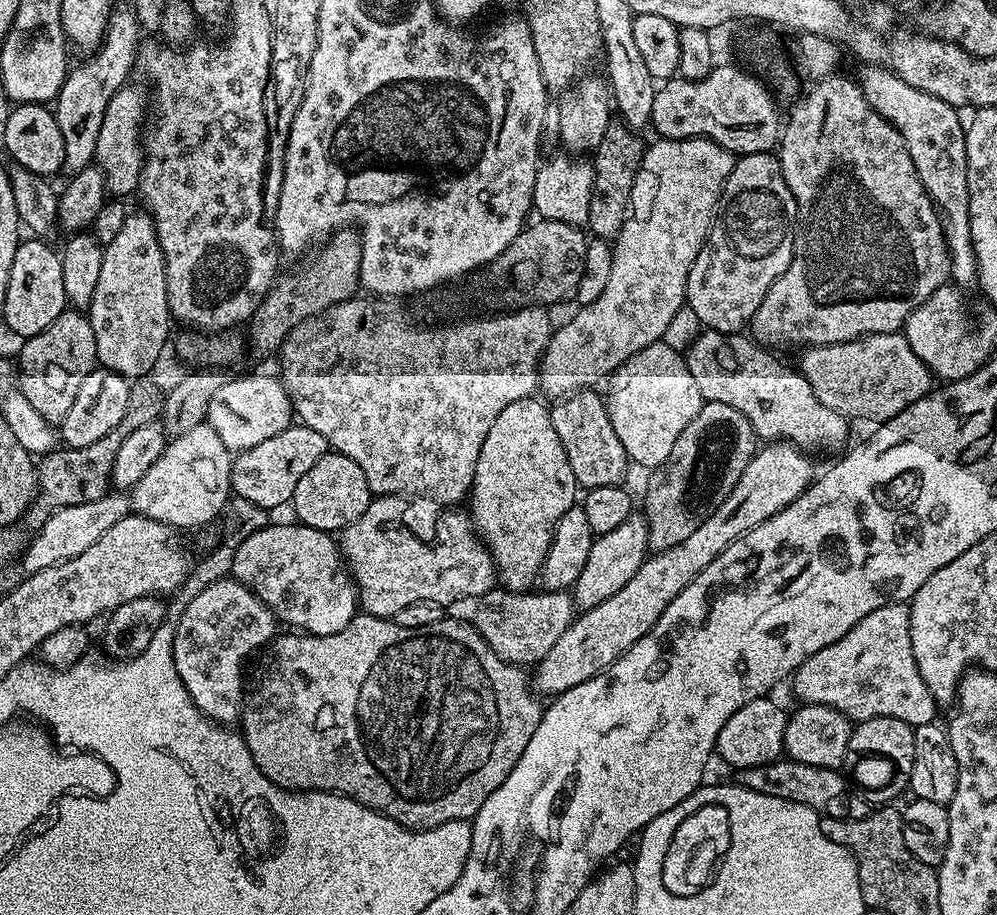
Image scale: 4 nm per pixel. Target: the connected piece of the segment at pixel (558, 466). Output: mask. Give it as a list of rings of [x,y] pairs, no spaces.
[[[535,395],[518,398],[518,402],[510,402],[510,406],[498,414],[494,426],[490,426],[490,434],[486,434],[486,442],[482,442],[482,454],[478,454],[470,493],[472,527],[492,555],[499,583],[510,592],[528,592],[539,581],[558,518],[578,500],[574,470],[570,470],[566,450],[562,450],[562,441],[554,430],[549,405],[544,405],[543,399],[536,399]]]

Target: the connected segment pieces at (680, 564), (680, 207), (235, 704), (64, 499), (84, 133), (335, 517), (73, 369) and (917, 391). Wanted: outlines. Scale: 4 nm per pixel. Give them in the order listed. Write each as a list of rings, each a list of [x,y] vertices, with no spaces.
[[[768,442],[757,451],[752,457],[750,466],[738,478],[738,486],[730,490],[726,502],[690,534],[690,538],[678,542],[678,546],[670,546],[670,550],[649,555],[648,559],[642,562],[638,574],[618,590],[618,594],[613,594],[611,598],[606,598],[593,608],[585,608],[573,619],[572,625],[554,642],[550,649],[550,654],[542,658],[540,663],[535,665],[536,680],[534,676],[534,688],[537,693],[545,692],[548,698],[555,698],[561,692],[570,690],[578,686],[578,682],[586,682],[594,678],[602,670],[609,668],[614,661],[642,634],[646,634],[662,618],[666,606],[726,550],[742,534],[754,530],[754,526],[762,526],[766,518],[778,514],[794,498],[798,498],[812,483],[817,475],[818,468],[812,465],[813,457],[805,449],[797,448],[795,444],[787,442]]]
[[[690,137],[688,140],[667,140],[657,139],[657,144],[649,143],[644,150],[644,157],[640,163],[638,174],[634,178],[634,190],[630,194],[630,208],[628,209],[628,221],[622,226],[622,230],[616,235],[616,239],[612,244],[612,265],[610,266],[610,279],[606,282],[606,290],[602,290],[601,296],[595,300],[593,304],[586,304],[577,307],[576,313],[565,322],[564,325],[557,327],[553,331],[550,342],[546,346],[544,356],[540,360],[540,370],[538,373],[538,388],[545,397],[556,396],[552,398],[563,398],[573,392],[580,391],[595,385],[595,380],[603,381],[612,375],[616,369],[622,367],[634,354],[638,354],[638,350],[646,350],[646,346],[663,341],[666,334],[666,328],[673,321],[678,310],[686,304],[686,286],[688,285],[688,275],[690,274],[690,266],[694,266],[694,258],[698,258],[698,254],[702,250],[702,246],[708,239],[708,231],[712,228],[712,218],[716,215],[716,206],[720,203],[720,195],[724,189],[726,178],[730,174],[730,170],[734,170],[737,157],[729,149],[724,149],[718,142],[708,140],[707,137]]]
[[[231,578],[227,579],[213,579],[213,584],[208,584],[188,605],[184,608],[184,613],[181,614],[180,620],[175,621],[176,633],[174,634],[174,666],[178,670],[178,678],[182,678],[182,686],[186,686],[186,694],[190,694],[190,698],[194,702],[194,706],[198,706],[198,710],[203,716],[207,716],[214,724],[221,726],[232,726],[239,721],[241,711],[244,706],[244,698],[246,695],[245,689],[240,689],[240,671],[244,668],[244,663],[248,660],[248,655],[259,653],[261,649],[272,643],[274,637],[277,635],[278,621],[276,614],[269,610],[265,604],[258,597],[256,597],[249,588],[242,586],[238,581]]]
[[[136,382],[132,384],[130,402],[126,406],[126,414],[122,414],[122,422],[101,438],[94,442],[94,446],[82,446],[81,448],[61,447],[53,450],[39,461],[36,469],[36,482],[38,491],[36,499],[26,513],[26,524],[32,530],[44,525],[44,520],[57,508],[66,506],[78,506],[82,502],[94,502],[98,498],[109,495],[112,467],[114,466],[114,454],[118,454],[118,446],[126,439],[126,434],[138,430],[138,426],[146,426],[146,422],[154,422],[160,419],[160,411],[164,405],[161,389],[156,389],[148,382]]]
[[[117,6],[112,9],[112,16],[108,19],[108,28],[104,32],[104,40],[100,47],[91,53],[82,64],[73,67],[68,77],[62,82],[62,90],[54,101],[54,113],[58,122],[62,138],[65,140],[65,158],[63,171],[71,174],[80,172],[95,161],[98,146],[98,130],[102,130],[102,118],[106,118],[106,106],[110,106],[110,98],[119,88],[129,83],[131,72],[134,72],[136,53],[142,43],[142,29],[136,20],[136,14],[128,6]]]
[[[329,450],[322,458],[318,458],[318,462],[314,462],[314,467],[302,474],[302,478],[298,478],[290,508],[296,511],[295,519],[299,523],[336,534],[350,526],[350,522],[362,518],[362,514],[366,514],[366,506],[370,506],[373,499],[374,493],[366,482],[366,474],[362,474],[362,466],[341,452]]]
[[[66,310],[46,330],[27,337],[21,344],[24,345],[20,348],[20,364],[18,360],[18,391],[46,422],[58,426],[70,411],[86,374],[97,367],[94,330],[83,311]]]
[[[900,332],[808,348],[805,353],[798,363],[798,371],[810,382],[818,402],[853,421],[883,422],[894,418],[934,387],[932,371],[910,350],[910,342]]]

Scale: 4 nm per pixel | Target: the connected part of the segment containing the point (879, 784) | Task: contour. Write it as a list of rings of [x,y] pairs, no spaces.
[[[879,716],[869,720],[861,720],[853,727],[850,734],[850,746],[844,759],[843,771],[856,772],[860,768],[863,760],[881,760],[884,764],[892,767],[892,773],[888,777],[876,776],[872,788],[866,792],[866,799],[869,805],[884,806],[892,800],[900,791],[908,788],[910,770],[914,766],[914,734],[916,733],[913,725],[902,722],[902,718],[890,718],[889,716]]]

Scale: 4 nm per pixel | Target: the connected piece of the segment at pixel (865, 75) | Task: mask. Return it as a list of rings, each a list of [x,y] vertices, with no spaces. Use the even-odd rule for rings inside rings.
[[[866,64],[859,70],[861,72],[860,76],[858,75],[858,83],[864,92],[865,98],[868,99],[873,110],[878,114],[882,114],[882,118],[886,118],[886,122],[890,122],[894,126],[894,130],[898,130],[898,134],[902,134],[902,142],[906,142],[906,150],[910,150],[910,158],[914,162],[914,170],[918,170],[918,178],[922,178],[922,186],[926,186],[926,194],[934,202],[934,206],[944,222],[944,237],[946,238],[946,246],[950,254],[951,283],[961,290],[969,290],[968,288],[975,289],[979,285],[980,279],[978,278],[978,258],[974,258],[974,242],[970,242],[970,182],[968,181],[968,167],[966,166],[966,138],[964,137],[966,128],[962,120],[960,124],[961,113],[954,105],[944,102],[941,98],[936,98],[924,90],[918,90],[914,86],[902,82],[902,78],[895,76],[895,73],[889,67],[878,64]]]

